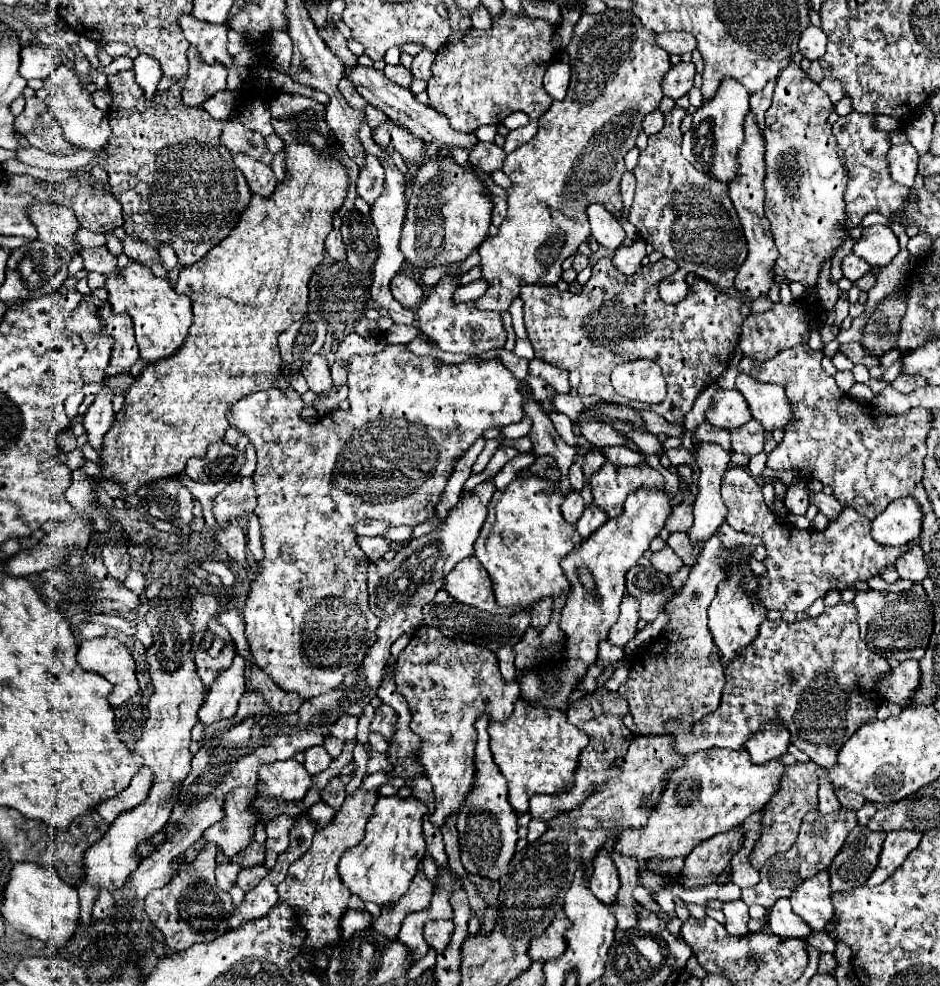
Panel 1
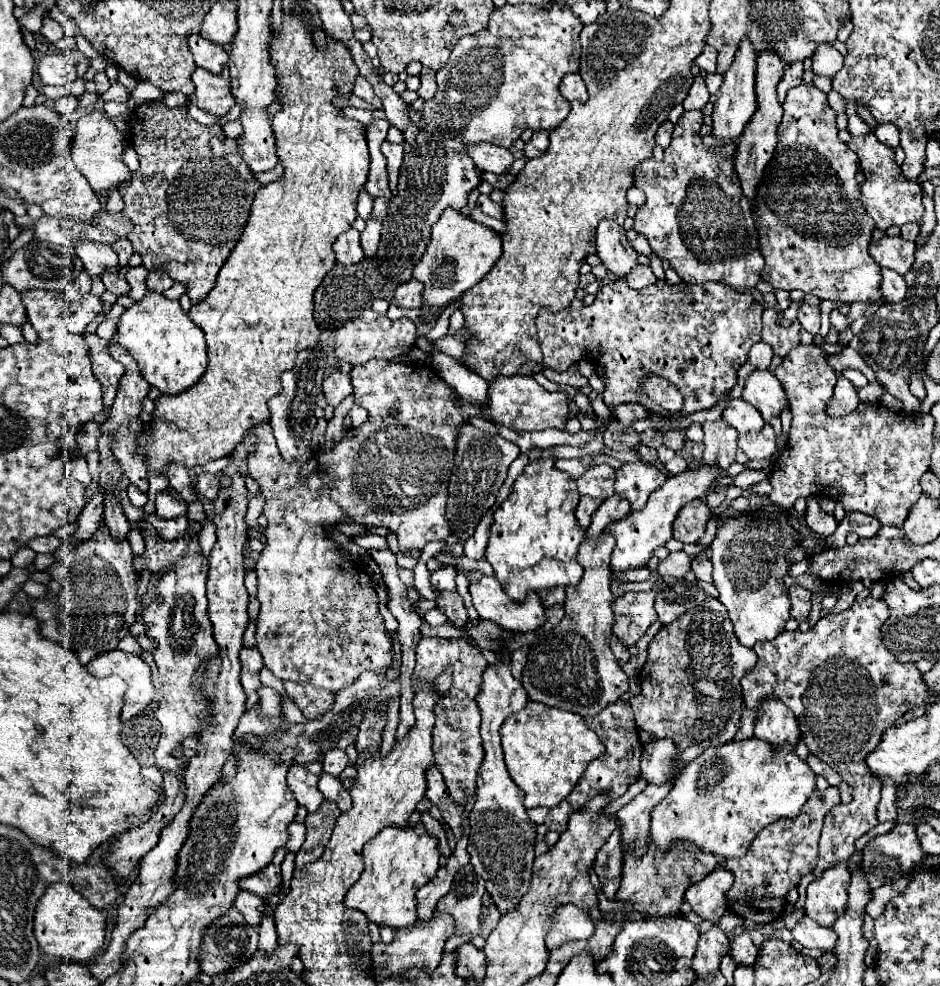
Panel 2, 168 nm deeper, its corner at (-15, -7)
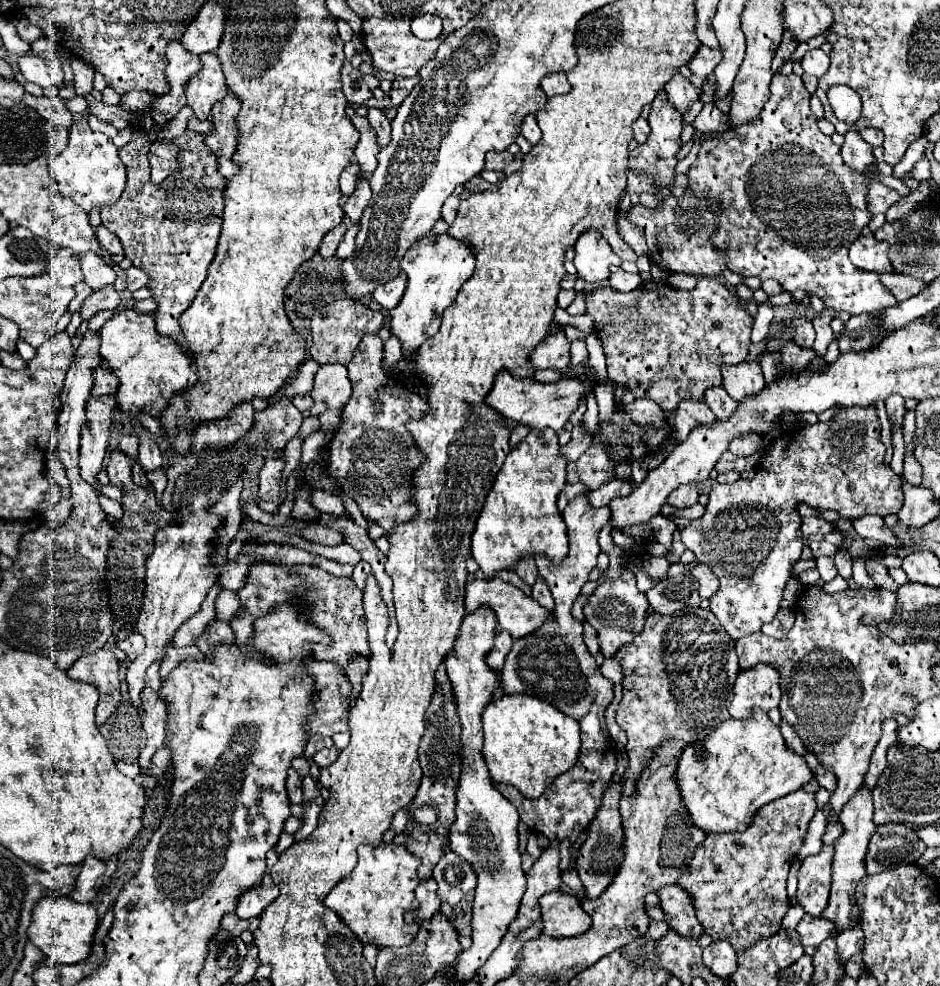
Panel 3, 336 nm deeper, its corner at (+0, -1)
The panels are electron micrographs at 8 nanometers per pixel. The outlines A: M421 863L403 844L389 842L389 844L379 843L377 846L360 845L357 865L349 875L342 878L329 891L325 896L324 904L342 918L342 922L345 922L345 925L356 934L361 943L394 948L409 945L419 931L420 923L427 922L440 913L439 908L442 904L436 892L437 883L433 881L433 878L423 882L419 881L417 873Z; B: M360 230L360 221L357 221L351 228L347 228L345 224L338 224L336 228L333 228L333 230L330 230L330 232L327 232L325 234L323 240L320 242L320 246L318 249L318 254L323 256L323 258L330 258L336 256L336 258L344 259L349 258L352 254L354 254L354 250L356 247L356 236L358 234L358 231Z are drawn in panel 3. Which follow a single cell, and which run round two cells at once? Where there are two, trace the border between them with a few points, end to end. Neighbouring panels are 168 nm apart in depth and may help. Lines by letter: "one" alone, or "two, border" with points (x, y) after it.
A: two, border (420, 882), (414, 890), (417, 905), (403, 915), (409, 924), (419, 925)
B: two, border (348, 228), (338, 242), (334, 254)

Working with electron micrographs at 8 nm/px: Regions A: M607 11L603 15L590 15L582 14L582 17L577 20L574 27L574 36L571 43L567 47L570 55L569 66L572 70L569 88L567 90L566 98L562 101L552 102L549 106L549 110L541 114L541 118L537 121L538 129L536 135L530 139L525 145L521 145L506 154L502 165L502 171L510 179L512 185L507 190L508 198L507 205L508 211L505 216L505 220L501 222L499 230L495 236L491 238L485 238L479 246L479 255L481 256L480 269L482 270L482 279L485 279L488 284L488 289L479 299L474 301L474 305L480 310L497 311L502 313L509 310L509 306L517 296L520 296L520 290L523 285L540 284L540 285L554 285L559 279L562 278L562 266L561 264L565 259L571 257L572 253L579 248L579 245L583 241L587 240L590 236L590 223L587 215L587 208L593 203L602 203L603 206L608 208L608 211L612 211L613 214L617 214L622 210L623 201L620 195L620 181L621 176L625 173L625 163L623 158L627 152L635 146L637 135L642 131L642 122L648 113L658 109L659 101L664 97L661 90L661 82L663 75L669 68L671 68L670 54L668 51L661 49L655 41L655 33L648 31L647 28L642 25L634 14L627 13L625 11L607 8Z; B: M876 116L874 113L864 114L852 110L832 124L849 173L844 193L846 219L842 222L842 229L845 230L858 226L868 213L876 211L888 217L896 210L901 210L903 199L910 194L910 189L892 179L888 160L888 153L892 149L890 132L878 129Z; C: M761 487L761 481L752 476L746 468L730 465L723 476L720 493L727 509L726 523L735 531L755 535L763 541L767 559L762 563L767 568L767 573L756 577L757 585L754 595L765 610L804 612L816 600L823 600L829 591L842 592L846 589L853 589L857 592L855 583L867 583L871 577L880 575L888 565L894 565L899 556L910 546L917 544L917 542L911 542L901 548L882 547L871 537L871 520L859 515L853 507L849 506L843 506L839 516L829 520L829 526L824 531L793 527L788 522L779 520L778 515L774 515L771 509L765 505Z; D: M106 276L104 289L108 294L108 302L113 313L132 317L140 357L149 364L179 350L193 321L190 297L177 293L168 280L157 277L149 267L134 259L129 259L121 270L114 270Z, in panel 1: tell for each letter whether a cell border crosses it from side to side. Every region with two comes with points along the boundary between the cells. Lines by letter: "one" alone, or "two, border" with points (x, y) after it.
A: one
B: one
C: one
D: one

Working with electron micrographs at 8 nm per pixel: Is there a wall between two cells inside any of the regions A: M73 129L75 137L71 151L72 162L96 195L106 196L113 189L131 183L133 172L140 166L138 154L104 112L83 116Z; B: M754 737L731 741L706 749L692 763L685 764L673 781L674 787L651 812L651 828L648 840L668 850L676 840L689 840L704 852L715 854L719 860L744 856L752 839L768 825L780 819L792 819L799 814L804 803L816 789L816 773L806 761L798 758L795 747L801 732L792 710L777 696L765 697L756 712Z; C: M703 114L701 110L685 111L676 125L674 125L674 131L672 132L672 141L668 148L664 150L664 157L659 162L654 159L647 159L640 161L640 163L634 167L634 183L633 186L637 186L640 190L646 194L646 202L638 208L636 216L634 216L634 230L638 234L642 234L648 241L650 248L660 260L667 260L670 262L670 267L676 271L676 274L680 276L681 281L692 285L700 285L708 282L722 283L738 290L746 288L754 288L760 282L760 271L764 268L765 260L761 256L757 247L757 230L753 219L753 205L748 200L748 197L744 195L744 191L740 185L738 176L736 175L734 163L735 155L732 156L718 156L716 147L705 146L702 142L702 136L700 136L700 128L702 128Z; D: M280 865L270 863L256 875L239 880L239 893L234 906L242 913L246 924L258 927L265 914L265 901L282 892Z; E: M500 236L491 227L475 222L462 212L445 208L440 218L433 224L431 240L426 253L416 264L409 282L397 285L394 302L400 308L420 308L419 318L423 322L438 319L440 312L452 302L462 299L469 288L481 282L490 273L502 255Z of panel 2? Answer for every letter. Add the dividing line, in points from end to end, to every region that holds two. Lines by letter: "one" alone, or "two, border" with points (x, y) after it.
A: two, border (127, 142), (121, 152), (121, 157), (123, 163), (132, 172)
B: two, border (754, 737), (766, 739), (775, 746), (781, 746), (786, 742), (794, 747)
C: one
D: two, border (239, 889), (242, 888), (255, 893), (264, 901)
E: two, border (412, 277), (423, 286), (420, 308)

